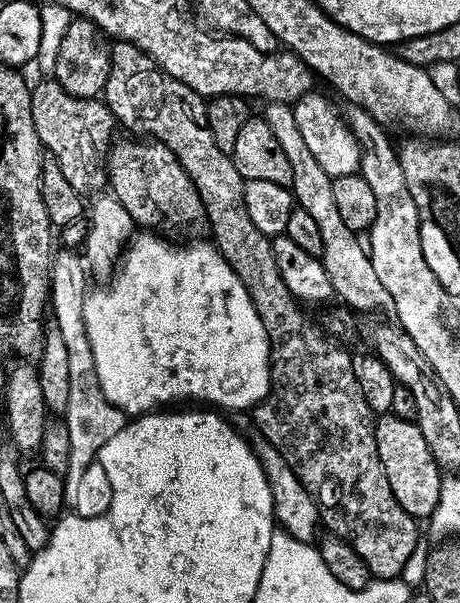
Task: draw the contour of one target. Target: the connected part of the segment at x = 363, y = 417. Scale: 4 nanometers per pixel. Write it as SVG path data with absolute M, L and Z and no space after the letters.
M116 42L111 45L110 51L112 61L110 78L106 78L102 93L104 103L123 127L125 124L128 128L137 128L140 131L137 133L164 144L176 155L178 162L182 162L202 198L204 220L212 227L211 239L216 249L224 255L234 274L238 274L242 286L246 286L246 294L250 294L254 302L254 310L258 310L258 318L262 318L262 326L268 335L272 385L268 387L266 398L250 412L253 422L260 427L259 435L280 451L290 470L294 470L302 486L312 495L319 507L323 527L328 527L325 529L331 535L342 537L362 558L362 562L366 562L369 573L375 579L397 579L416 552L418 520L398 506L398 498L394 498L394 490L390 490L390 482L386 482L386 470L382 470L382 462L378 458L377 417L370 406L366 406L362 390L358 390L352 365L353 353L347 352L323 327L320 329L312 324L311 318L303 312L305 309L290 294L286 282L282 282L278 262L274 262L271 239L262 234L258 226L254 226L246 210L246 181L238 174L231 155L218 150L214 134L210 134L205 97L178 82L178 78L170 78L170 74L163 72L138 46Z

